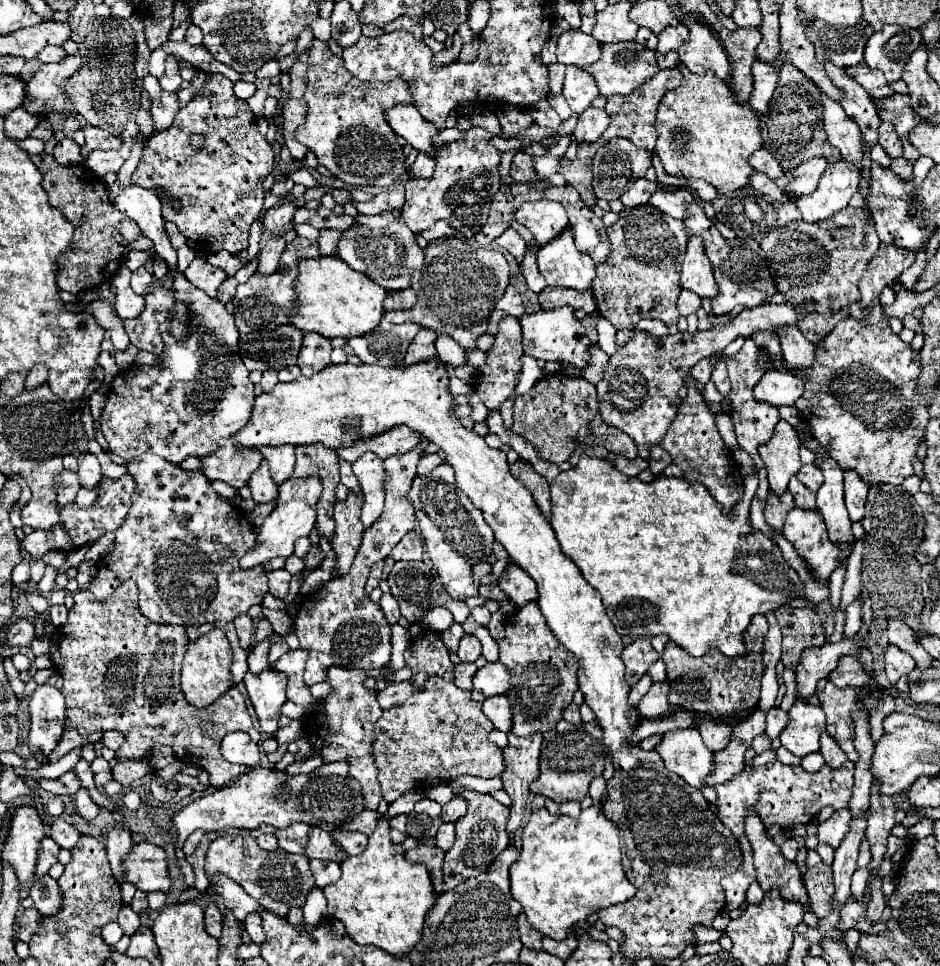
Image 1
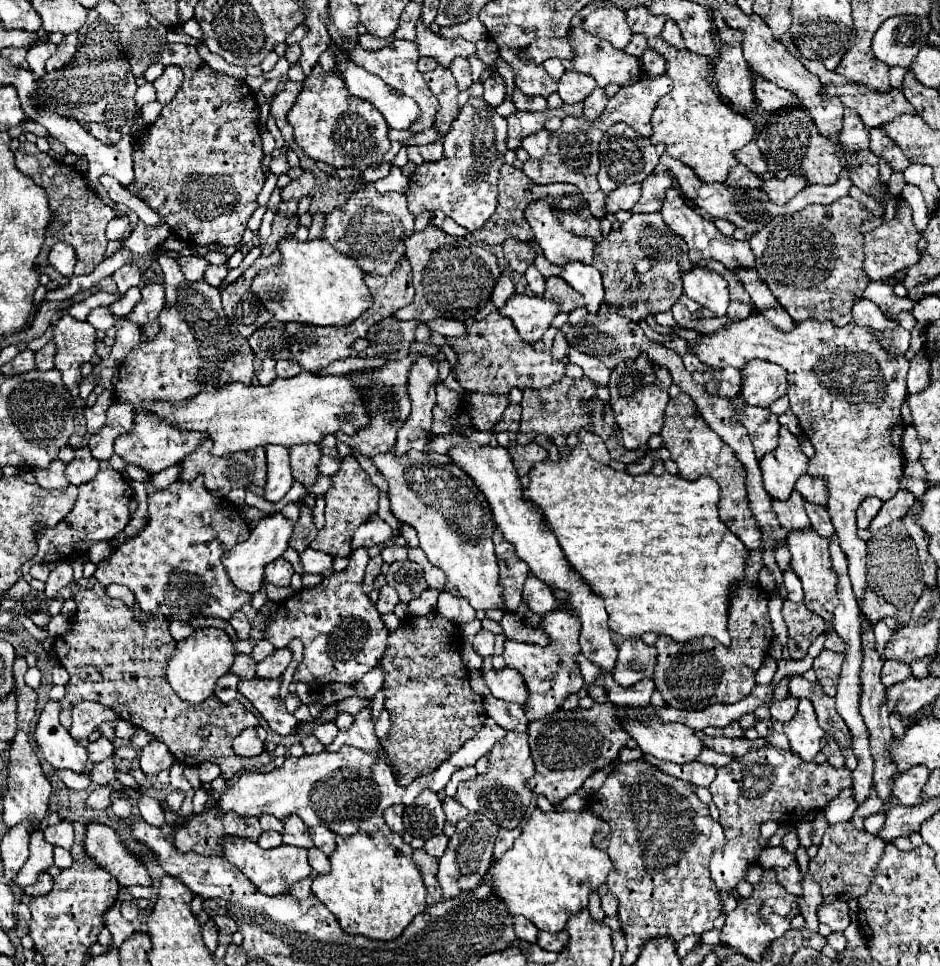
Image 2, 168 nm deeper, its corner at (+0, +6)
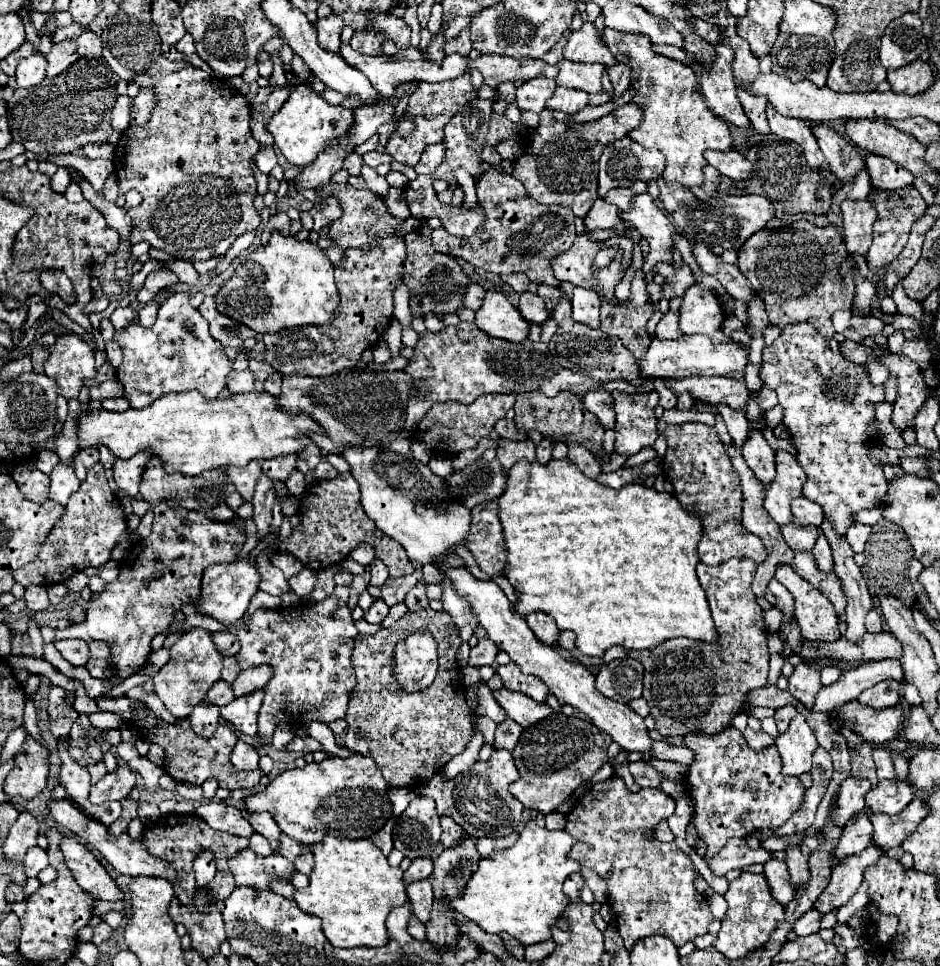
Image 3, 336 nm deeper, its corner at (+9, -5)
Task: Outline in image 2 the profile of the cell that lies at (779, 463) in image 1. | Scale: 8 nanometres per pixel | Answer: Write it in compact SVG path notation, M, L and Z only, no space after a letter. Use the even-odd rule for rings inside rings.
M782 427L782 429L780 429L780 445L778 445L778 449L772 451L772 453L768 453L768 455L760 461L760 469L762 469L762 477L764 477L762 485L764 485L764 489L768 491L768 495L770 495L772 499L776 499L776 501L788 501L788 497L790 497L792 491L794 491L794 483L796 483L798 477L804 475L806 469L808 469L808 457L802 453L798 439L796 439L786 427Z

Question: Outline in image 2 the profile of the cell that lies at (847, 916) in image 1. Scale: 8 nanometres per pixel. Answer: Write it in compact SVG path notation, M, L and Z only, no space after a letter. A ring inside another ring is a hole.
M832 901L832 903L822 903L818 909L818 921L826 923L833 932L844 932L850 923L848 915L848 903L846 901Z

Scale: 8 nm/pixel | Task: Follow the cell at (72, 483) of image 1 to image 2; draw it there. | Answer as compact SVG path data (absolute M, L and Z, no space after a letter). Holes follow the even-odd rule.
M60 459L52 461L52 465L48 465L48 469L34 469L34 477L36 483L44 489L66 489L68 481L64 475L64 463Z

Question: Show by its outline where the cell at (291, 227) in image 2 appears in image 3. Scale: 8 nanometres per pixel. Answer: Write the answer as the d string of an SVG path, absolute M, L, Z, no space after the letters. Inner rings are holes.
M277 212L277 214L273 214L269 218L269 226L273 230L279 230L283 236L289 236L289 224L291 224L291 220L289 220L289 216L285 212Z

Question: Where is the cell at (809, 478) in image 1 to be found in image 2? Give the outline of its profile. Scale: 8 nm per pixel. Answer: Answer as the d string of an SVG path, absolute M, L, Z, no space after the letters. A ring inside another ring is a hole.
M802 475L802 477L796 481L796 491L798 491L808 503L814 503L814 505L820 505L820 507L824 507L824 501L828 499L826 485L824 485L824 481L820 481L820 477Z

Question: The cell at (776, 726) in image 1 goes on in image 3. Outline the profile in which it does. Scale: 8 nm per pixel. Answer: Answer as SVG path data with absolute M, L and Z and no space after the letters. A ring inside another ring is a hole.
M783 706L783 708L777 708L775 710L775 722L777 722L777 728L779 732L785 732L789 728L789 722L793 720L793 716L797 714L797 710L793 706Z

